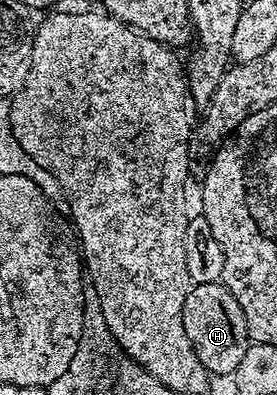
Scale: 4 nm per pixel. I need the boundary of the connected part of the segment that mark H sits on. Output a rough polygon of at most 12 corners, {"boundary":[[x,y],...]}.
{"boundary":[[222,282],[190,286],[183,329],[210,376],[234,374],[251,344]]}

